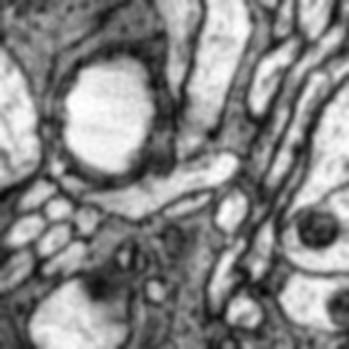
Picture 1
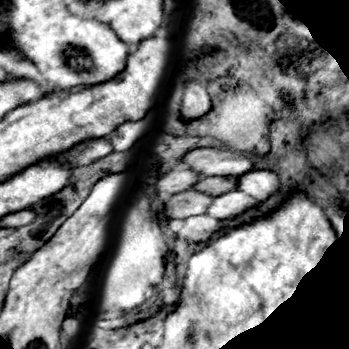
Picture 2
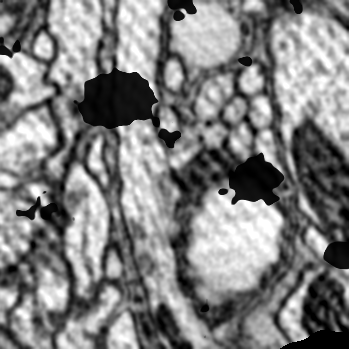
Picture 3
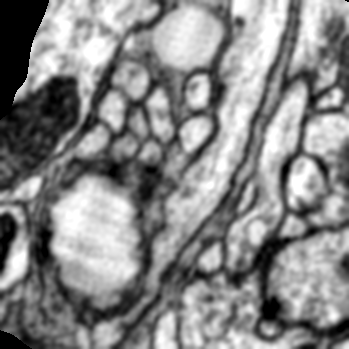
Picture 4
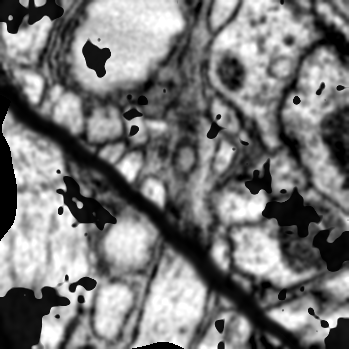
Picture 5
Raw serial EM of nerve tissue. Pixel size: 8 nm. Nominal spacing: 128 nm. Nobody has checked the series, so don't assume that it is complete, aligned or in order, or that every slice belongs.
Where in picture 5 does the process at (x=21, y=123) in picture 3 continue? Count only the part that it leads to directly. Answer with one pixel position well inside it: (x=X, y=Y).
(x=235, y=202)

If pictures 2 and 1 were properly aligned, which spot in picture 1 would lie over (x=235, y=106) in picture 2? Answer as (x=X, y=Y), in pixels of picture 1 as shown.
(x=114, y=295)

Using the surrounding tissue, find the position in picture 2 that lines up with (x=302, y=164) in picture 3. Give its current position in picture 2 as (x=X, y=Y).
(x=199, y=275)

